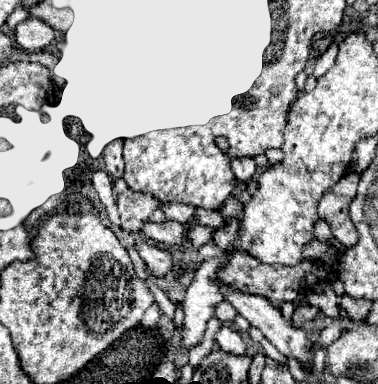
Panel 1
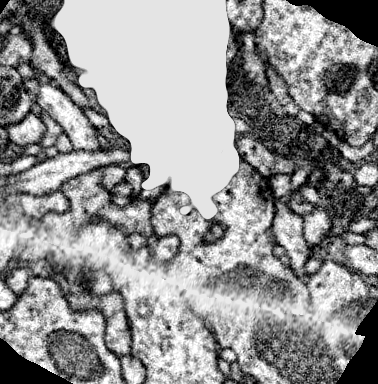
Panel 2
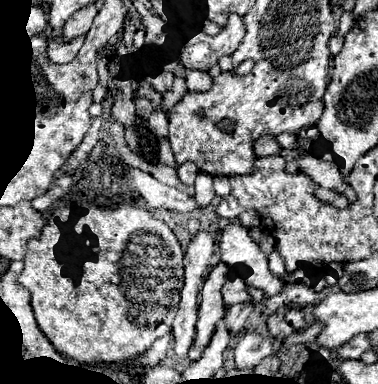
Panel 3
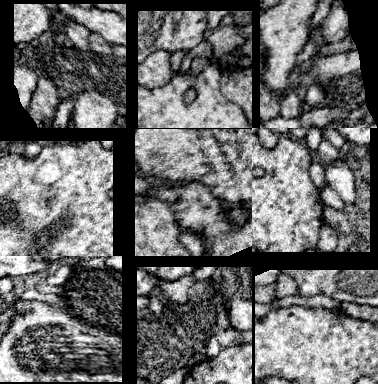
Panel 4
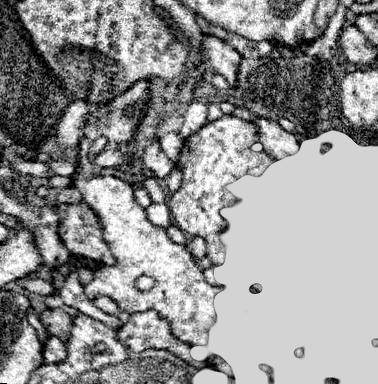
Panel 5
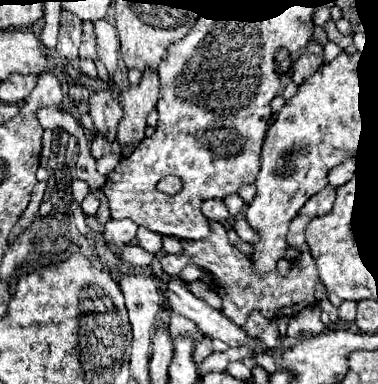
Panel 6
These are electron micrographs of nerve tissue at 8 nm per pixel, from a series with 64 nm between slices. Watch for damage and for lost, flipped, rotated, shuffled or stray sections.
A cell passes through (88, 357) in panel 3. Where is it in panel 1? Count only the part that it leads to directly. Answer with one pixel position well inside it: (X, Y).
(82, 291)

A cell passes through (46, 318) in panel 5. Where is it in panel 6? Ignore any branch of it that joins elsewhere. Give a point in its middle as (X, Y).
(347, 313)

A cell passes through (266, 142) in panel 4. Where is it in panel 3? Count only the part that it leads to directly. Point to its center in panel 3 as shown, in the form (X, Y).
(265, 146)

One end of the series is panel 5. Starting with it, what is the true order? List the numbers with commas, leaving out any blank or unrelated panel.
5, 4, 1, 2, 6, 3

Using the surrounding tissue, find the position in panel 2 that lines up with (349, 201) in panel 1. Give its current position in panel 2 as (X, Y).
(105, 333)

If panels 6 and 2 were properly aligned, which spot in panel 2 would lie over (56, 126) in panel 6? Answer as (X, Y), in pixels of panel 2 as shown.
(339, 160)

